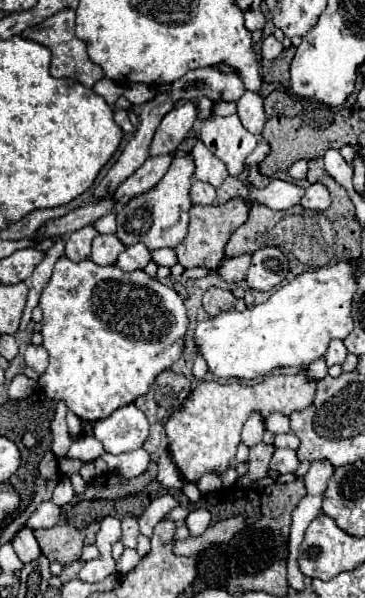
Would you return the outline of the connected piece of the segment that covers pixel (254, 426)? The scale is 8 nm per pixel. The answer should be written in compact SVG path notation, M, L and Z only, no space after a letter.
M251 412L249 418L245 420L241 440L251 448L251 446L255 446L263 440L263 432L265 432L265 426L263 426L263 420L261 420L261 412Z

